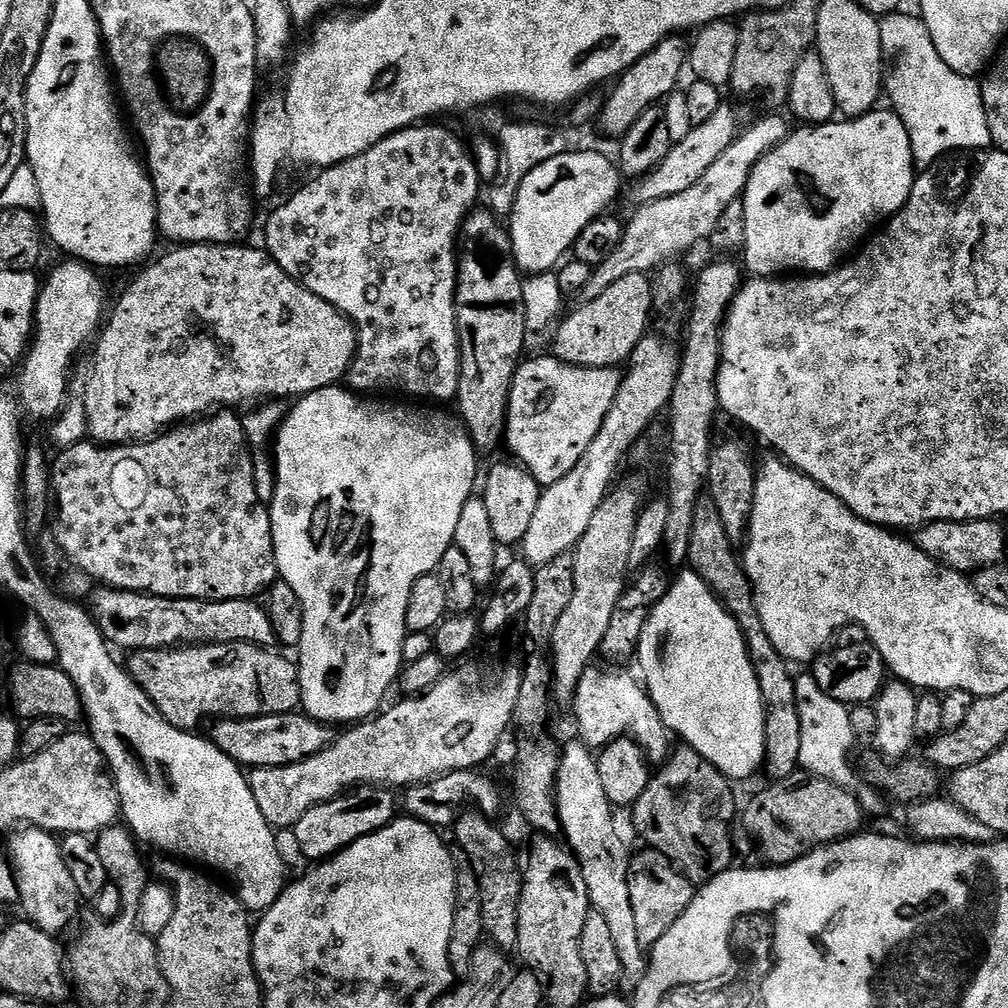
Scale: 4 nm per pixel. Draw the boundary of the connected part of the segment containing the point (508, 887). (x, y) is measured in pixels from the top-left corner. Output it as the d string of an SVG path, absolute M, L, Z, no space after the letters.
M470 808L457 817L452 831L459 846L470 858L476 872L476 885L482 902L484 933L495 947L510 952L515 949L518 936L518 906L524 885L523 869L505 834L489 817L476 808Z

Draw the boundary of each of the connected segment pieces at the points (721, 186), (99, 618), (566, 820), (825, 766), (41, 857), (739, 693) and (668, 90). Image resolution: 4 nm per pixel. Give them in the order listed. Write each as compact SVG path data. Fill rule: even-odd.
M764 116L756 120L752 128L745 127L730 146L706 170L706 174L690 190L682 190L682 194L674 194L670 198L658 198L649 204L641 204L632 217L627 217L622 242L618 242L618 250L606 258L592 270L590 282L586 282L582 296L584 300L598 298L598 294L606 294L614 282L626 278L626 274L655 273L665 264L673 263L683 252L691 250L695 244L704 244L720 221L730 202L741 199L744 188L748 185L754 166L770 150L774 150L790 135L790 127L780 116Z
M100 586L92 596L90 611L96 619L96 625L102 630L104 639L108 641L113 649L128 648L129 653L141 652L142 650L154 650L155 648L174 648L177 646L195 646L198 644L253 644L259 648L275 649L278 641L274 632L274 622L270 622L270 614L267 607L259 599L249 598L247 600L195 600L194 598L165 598L165 596L151 596L148 592L124 592L120 588Z
M575 743L563 745L556 775L556 805L560 814L560 832L568 839L567 847L580 864L582 878L586 878L591 911L606 918L606 926L614 937L614 947L618 949L618 959L622 962L624 971L623 983L635 985L644 974L646 949L638 942L634 906L630 906L630 851L628 852L619 830L616 829L616 820L612 817L614 809L602 787L596 756L587 744Z
M811 674L797 675L795 682L802 722L800 768L812 773L813 776L826 778L843 788L855 789L858 777L852 747L857 747L858 741L854 734L854 726L850 726L849 705L830 698L830 694L826 694L822 686L818 686L818 682Z
M24 826L7 841L6 847L12 855L10 863L16 874L20 891L19 907L24 908L23 915L44 932L61 934L66 931L80 912L82 897L78 886L74 886L74 878L70 878L70 870L60 849L60 840L51 832Z
M684 570L680 577L673 579L668 586L667 594L662 598L662 602L658 602L658 606L652 608L650 618L646 622L646 630L642 630L642 638L638 649L638 661L640 660L640 672L642 683L648 690L654 706L658 710L658 714L662 718L664 725L668 727L669 733L673 737L681 736L683 743L694 749L698 754L702 754L702 758L706 758L706 762L710 762L723 775L733 782L739 780L748 780L756 771L765 767L764 751L766 750L766 730L764 729L764 699L762 698L762 690L760 683L756 677L756 671L752 665L752 659L748 653L748 647L744 641L742 630L738 626L738 622L734 622L734 618L725 609L724 604L710 590L710 586L700 577L697 572Z
M679 35L668 37L662 41L654 50L650 50L634 66L630 66L615 81L612 93L608 96L608 101L602 104L598 112L598 124L608 136L619 138L638 122L638 114L642 114L646 109L659 105L661 101L677 91L680 75L686 72L686 44Z

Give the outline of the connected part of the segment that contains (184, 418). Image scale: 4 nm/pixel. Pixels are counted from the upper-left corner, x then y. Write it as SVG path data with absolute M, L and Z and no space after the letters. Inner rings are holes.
M237 242L234 244L187 244L175 247L165 256L157 255L147 267L140 270L145 272L138 273L133 278L132 285L121 294L120 301L113 308L111 305L110 315L94 344L96 361L93 362L92 373L84 384L84 397L82 397L88 423L88 436L95 443L115 446L143 442L161 435L165 430L181 422L191 422L203 417L215 408L236 410L239 409L239 404L256 406L261 402L279 401L281 399L279 396L292 396L291 398L308 396L314 390L339 385L347 377L352 360L356 356L355 324L344 313L330 306L330 302L318 298L318 294L306 290L303 284L290 278L290 274L286 274L286 270L282 270L282 266L278 266L263 247L243 248L244 246L243 243Z

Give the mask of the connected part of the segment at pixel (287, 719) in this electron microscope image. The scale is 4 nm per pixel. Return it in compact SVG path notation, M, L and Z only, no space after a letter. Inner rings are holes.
M299 711L277 716L255 716L249 720L220 718L212 726L210 733L212 743L217 744L222 754L226 754L234 763L248 770L277 768L302 762L318 754L323 748L330 747L334 739L333 729L329 725L320 720L311 720L309 716Z

